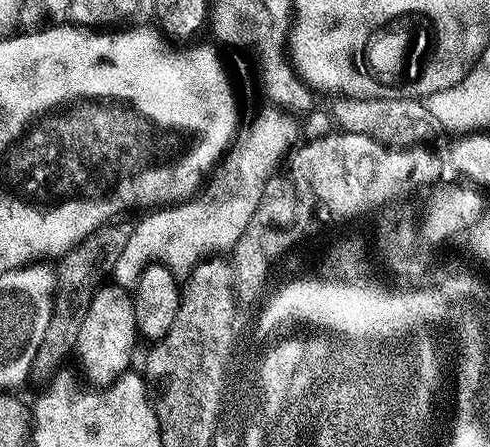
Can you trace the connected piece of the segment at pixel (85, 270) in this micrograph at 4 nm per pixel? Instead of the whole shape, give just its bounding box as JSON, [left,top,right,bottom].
[31,224,129,380]

